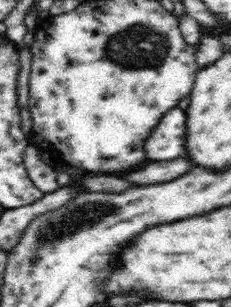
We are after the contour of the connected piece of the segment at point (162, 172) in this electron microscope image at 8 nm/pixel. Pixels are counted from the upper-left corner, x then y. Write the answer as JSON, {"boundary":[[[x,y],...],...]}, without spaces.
{"boundary":[[[175,158],[171,162],[149,162],[145,166],[141,166],[139,170],[133,170],[129,174],[125,174],[125,180],[131,180],[133,184],[139,186],[149,186],[149,184],[161,184],[161,182],[169,182],[173,178],[179,178],[181,174],[189,172],[191,164],[185,158]]]}

